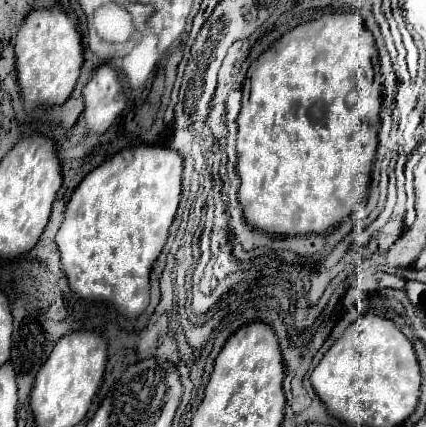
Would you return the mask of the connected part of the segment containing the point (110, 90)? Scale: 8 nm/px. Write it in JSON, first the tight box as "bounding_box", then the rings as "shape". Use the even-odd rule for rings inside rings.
{"bounding_box":[83,64,125,134],"shape":[[[103,64],[95,70],[93,78],[89,80],[89,84],[83,88],[83,102],[85,102],[85,110],[83,110],[83,118],[87,122],[87,130],[91,134],[103,134],[113,120],[121,114],[121,110],[125,108],[125,94],[121,94],[121,82],[117,76],[117,70]]]}

